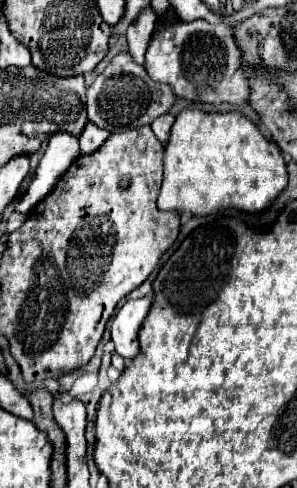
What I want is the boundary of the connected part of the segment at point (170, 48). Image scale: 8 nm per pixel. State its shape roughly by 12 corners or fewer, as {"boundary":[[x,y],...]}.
{"boundary":[[230,25],[156,29],[144,69],[182,99],[246,103]]}

